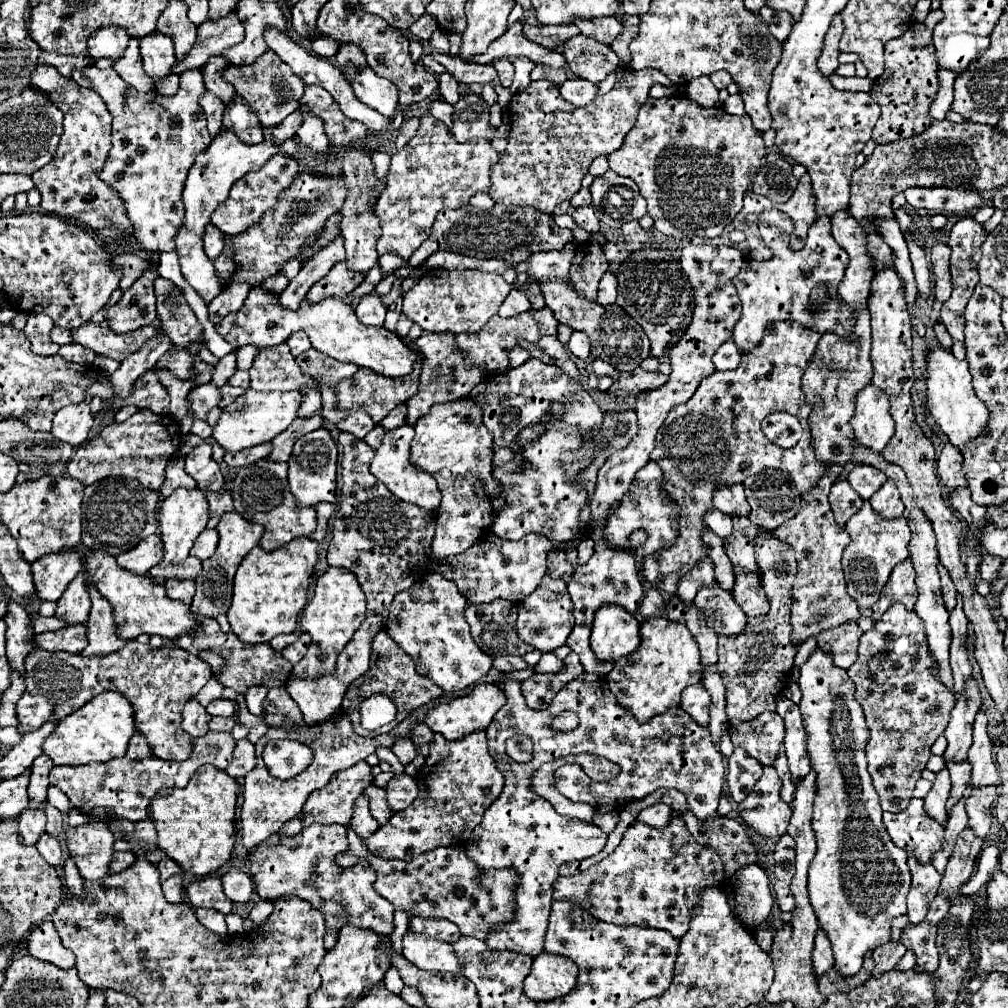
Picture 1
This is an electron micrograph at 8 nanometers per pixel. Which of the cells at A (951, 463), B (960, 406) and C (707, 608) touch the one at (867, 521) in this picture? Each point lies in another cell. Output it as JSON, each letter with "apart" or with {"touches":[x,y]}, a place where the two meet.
{"A":"apart","B":"apart","C":"apart"}

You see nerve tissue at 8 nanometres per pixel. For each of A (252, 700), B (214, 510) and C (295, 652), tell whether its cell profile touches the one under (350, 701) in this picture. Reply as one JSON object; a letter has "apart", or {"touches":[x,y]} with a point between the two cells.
{"A":"apart","B":"apart","C":"apart"}

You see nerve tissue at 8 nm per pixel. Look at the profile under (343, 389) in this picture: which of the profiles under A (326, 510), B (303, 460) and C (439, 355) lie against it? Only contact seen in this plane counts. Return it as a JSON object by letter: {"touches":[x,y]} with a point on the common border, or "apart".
{"A":"apart","B":"apart","C":{"touches":[417,385]}}

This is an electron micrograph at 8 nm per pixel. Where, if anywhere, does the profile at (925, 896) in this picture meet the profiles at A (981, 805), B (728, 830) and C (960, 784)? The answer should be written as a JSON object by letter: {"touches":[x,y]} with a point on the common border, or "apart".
{"A":"apart","B":"apart","C":"apart"}

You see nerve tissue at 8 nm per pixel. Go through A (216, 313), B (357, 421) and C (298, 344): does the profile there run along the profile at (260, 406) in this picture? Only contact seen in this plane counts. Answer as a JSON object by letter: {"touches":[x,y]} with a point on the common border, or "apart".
{"A":"apart","B":"apart","C":"apart"}

